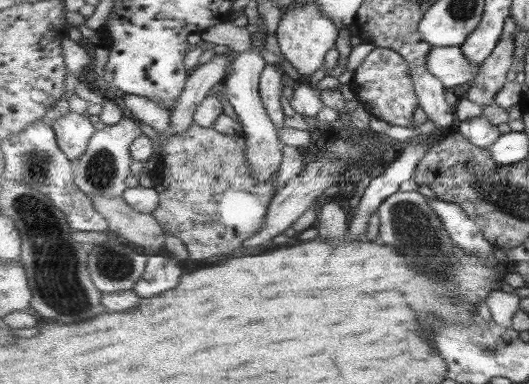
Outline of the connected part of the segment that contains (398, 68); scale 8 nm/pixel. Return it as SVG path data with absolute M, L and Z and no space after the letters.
M376 47L354 70L350 90L372 116L392 126L412 127L414 113L421 107L421 103L411 70L408 60L400 52Z

